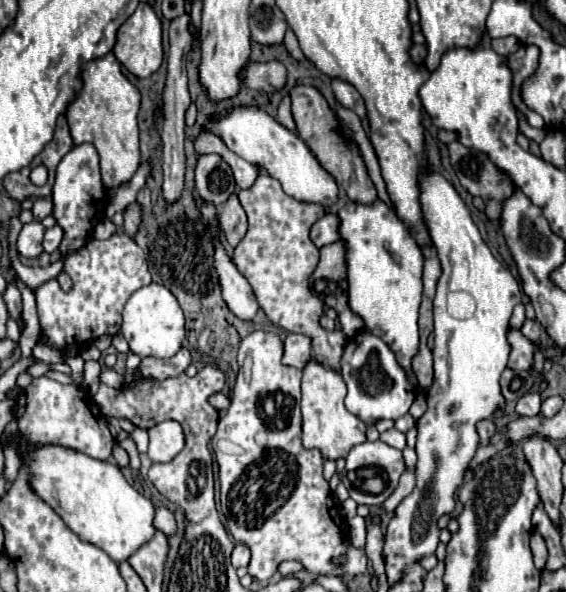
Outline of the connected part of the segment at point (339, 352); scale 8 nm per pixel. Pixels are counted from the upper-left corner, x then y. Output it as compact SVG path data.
M261 173L253 187L249 187L245 191L237 191L237 195L239 195L239 201L245 209L245 213L247 213L249 229L247 229L247 235L241 239L241 243L235 247L233 263L237 265L241 275L251 283L251 287L255 291L255 297L257 297L257 303L265 311L265 315L275 325L279 325L287 331L309 335L313 339L313 357L321 365L339 373L341 371L341 357L343 357L345 343L347 343L347 335L343 331L325 331L319 325L319 317L323 315L323 301L319 297L311 295L311 291L309 291L309 275L313 273L313 267L317 265L317 259L319 259L319 249L311 243L309 229L317 219L321 219L325 215L325 207L317 205L317 203L303 203L303 201L297 201L297 199L289 197L281 189L281 183L277 179L273 179L271 175L267 175L267 173Z

